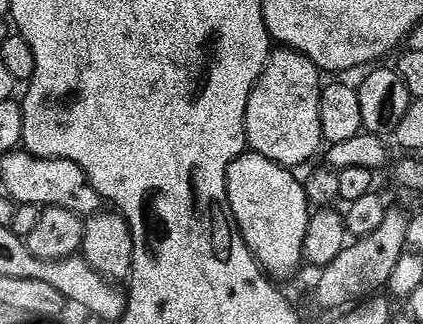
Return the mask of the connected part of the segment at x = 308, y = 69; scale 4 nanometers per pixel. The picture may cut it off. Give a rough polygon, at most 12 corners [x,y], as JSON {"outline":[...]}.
{"outline":[[283,47],[248,98],[246,143],[291,170],[324,144],[318,67]]}

